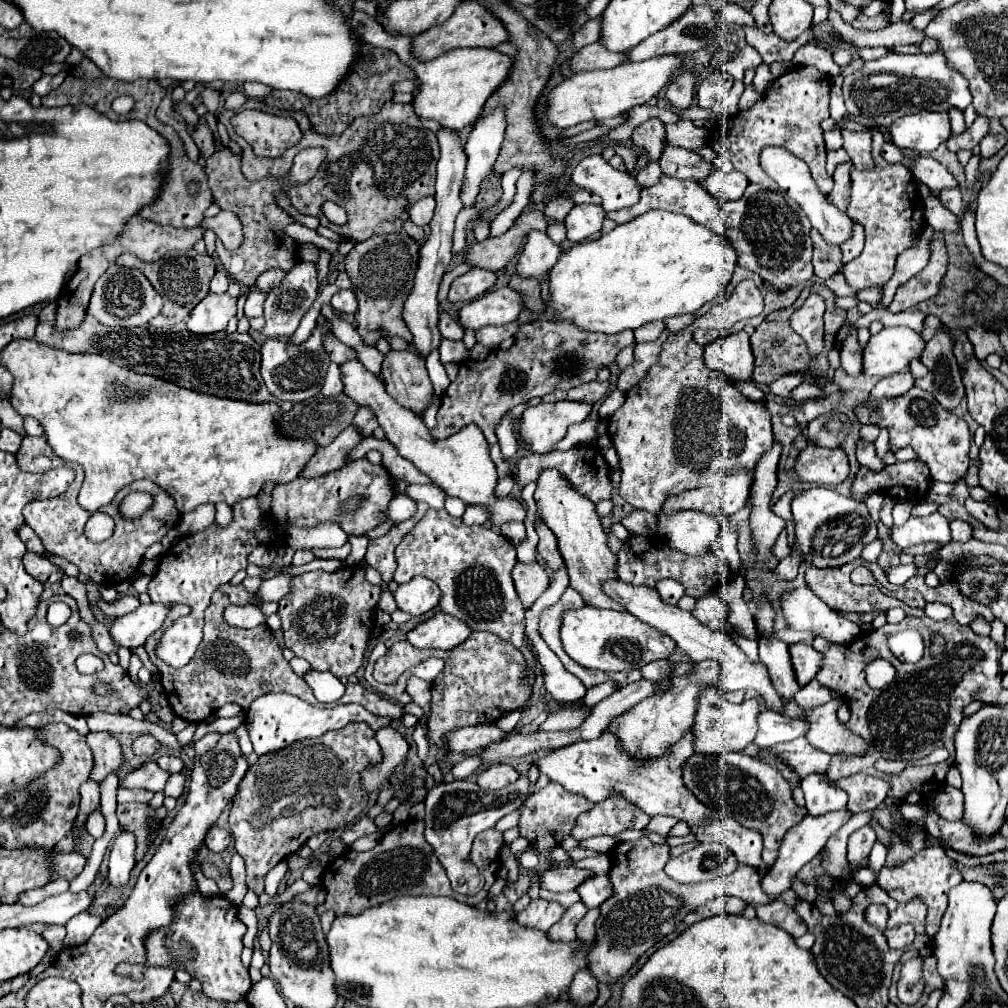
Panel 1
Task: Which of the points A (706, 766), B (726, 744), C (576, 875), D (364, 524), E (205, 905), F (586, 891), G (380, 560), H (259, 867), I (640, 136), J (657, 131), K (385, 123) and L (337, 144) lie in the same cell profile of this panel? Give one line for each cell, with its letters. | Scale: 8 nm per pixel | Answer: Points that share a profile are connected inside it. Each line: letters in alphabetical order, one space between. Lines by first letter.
A
B
C
D
E
F
G
H
I J
K L

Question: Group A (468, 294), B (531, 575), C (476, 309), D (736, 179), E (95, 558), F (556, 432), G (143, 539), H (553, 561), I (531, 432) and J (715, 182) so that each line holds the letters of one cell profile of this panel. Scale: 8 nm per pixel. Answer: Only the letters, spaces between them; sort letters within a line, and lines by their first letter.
A
B
C
D J
E G
F I
H

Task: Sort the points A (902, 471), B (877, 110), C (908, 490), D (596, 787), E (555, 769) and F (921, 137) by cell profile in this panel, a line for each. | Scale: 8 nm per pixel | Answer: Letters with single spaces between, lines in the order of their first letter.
A C
B
D E
F

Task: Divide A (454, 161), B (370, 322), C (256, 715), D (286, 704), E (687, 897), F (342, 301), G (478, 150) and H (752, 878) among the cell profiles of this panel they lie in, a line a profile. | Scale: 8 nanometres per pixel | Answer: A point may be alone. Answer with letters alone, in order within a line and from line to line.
A
B
C D
E H
F
G

